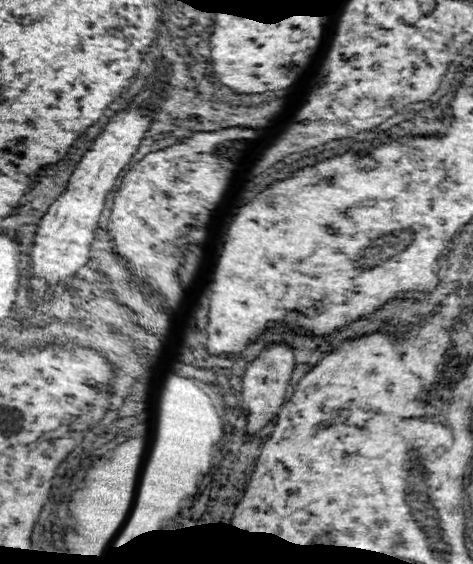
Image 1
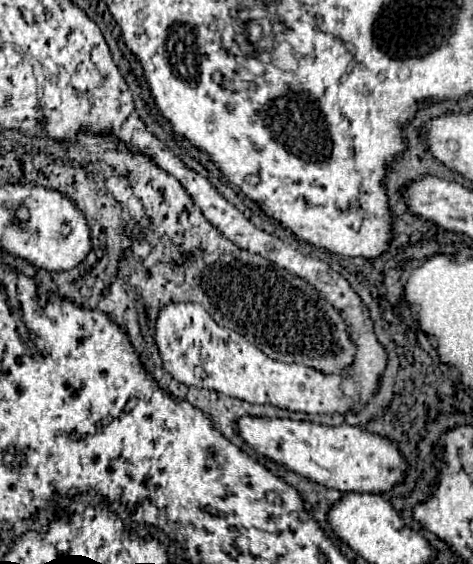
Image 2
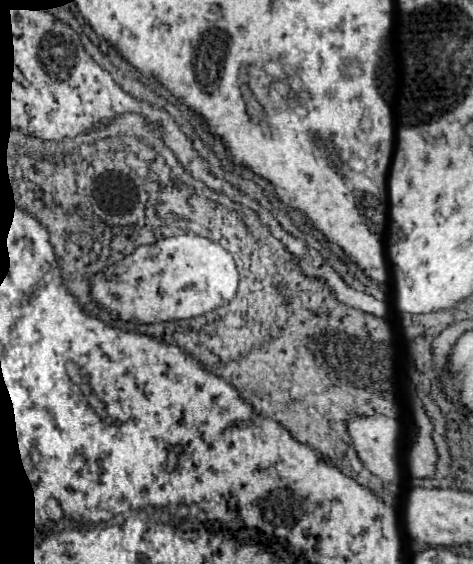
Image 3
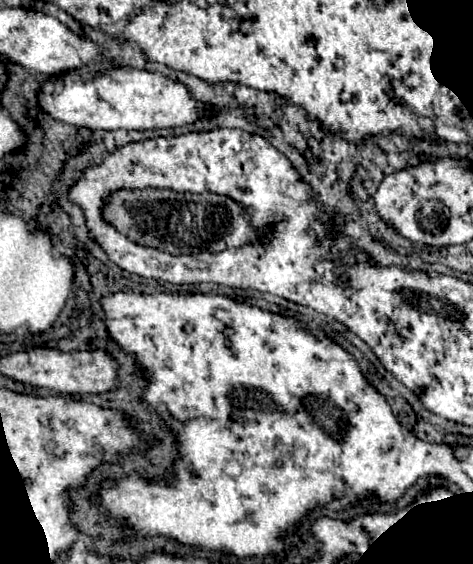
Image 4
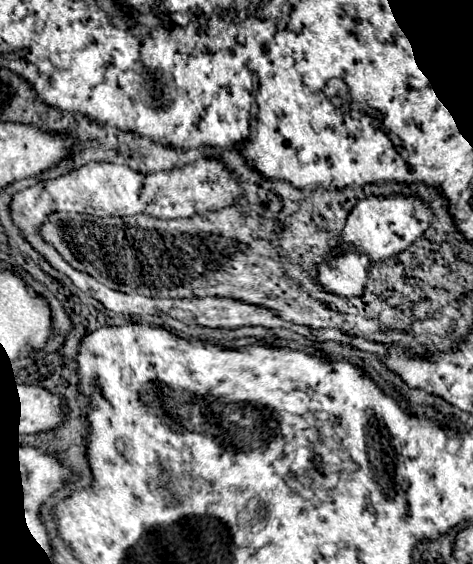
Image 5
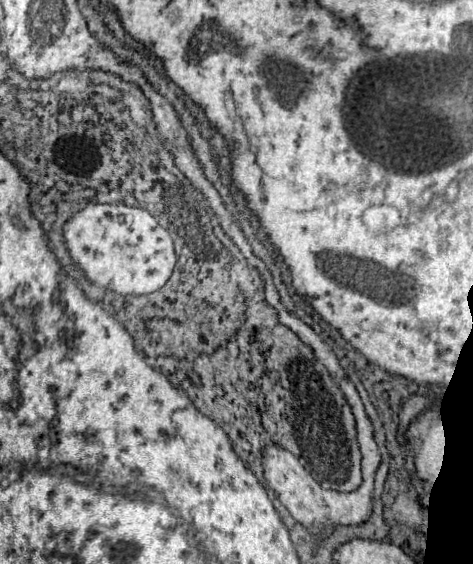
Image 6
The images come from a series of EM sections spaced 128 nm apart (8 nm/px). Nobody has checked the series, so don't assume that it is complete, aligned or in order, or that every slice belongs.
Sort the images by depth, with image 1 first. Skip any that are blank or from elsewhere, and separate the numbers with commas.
1, 4, 2, 5, 3, 6

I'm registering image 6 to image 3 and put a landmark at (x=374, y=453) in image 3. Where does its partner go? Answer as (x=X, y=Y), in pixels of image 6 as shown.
(x=256, y=460)

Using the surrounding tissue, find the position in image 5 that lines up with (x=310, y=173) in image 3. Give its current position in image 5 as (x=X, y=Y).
(x=259, y=402)

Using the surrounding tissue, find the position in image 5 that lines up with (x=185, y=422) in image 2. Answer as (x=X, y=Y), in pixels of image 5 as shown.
(x=195, y=108)

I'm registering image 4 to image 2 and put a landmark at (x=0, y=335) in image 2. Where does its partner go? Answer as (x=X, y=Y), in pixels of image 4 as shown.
(x=422, y=107)

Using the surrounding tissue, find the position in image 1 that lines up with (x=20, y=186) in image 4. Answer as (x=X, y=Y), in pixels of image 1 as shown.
(x=107, y=421)

